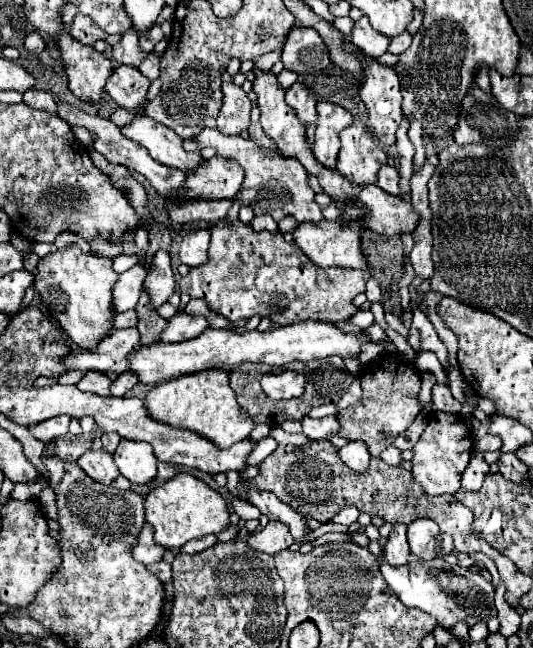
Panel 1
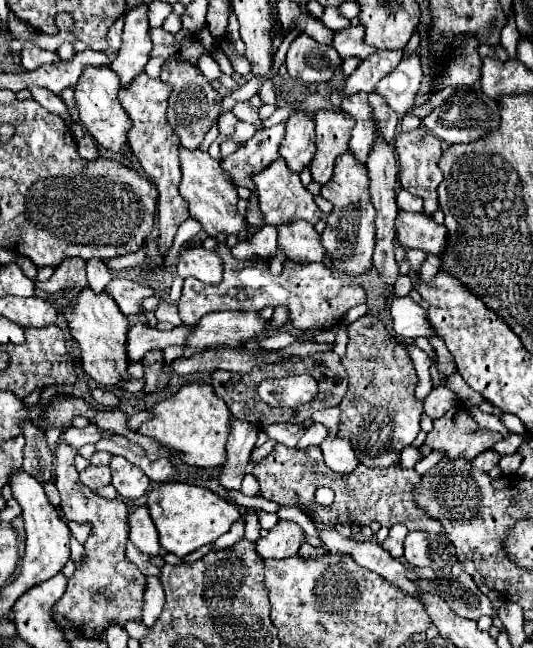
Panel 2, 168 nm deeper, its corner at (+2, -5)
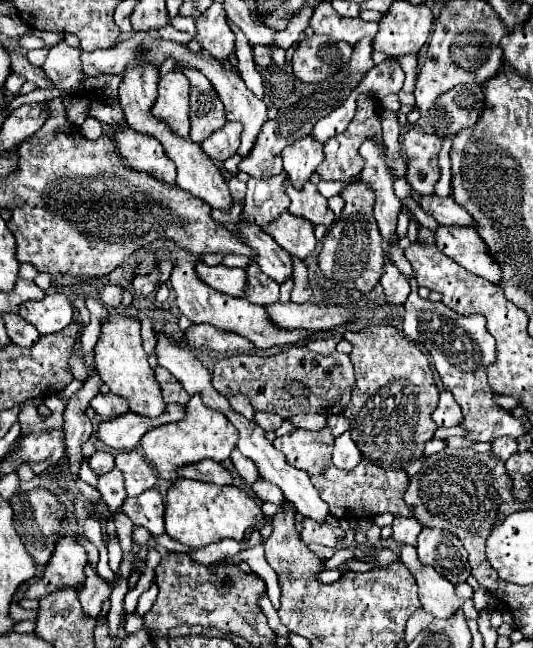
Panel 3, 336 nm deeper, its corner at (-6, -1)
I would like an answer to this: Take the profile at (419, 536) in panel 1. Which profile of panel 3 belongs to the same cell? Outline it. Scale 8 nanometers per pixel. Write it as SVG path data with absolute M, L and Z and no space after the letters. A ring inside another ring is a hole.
M424 528L418 536L416 548L420 562L444 574L444 578L448 578L452 584L462 582L470 576L466 550L452 532Z

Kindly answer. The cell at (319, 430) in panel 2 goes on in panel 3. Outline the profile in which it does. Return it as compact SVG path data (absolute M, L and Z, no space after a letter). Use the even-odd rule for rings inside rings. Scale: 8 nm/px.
M336 414L336 416L328 416L328 428L332 432L332 436L340 436L342 432L350 430L350 422L342 416L342 414Z

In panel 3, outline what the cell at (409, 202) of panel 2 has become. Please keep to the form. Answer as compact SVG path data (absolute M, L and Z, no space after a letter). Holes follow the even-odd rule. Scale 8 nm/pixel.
M436 194L434 196L422 196L422 198L418 198L418 204L420 204L420 208L424 212L434 216L438 220L438 224L446 224L446 226L452 226L452 224L474 226L472 216L462 206L458 206L452 200L452 196L448 196L448 198L438 198Z

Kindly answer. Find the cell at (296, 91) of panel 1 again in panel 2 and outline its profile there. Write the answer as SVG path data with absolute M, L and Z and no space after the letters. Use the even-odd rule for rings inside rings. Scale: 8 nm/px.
M296 112L286 120L286 136L280 144L280 156L292 172L302 172L310 166L314 154L314 122L306 118L304 112Z

